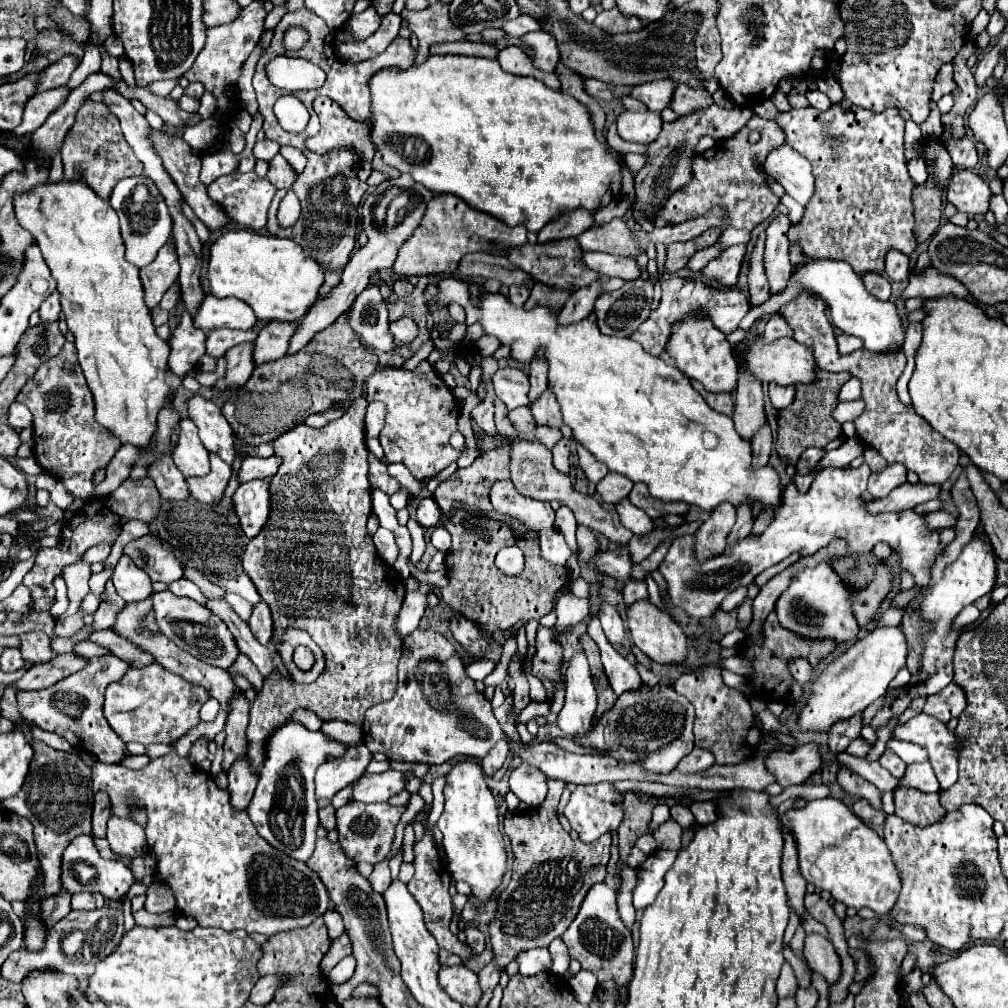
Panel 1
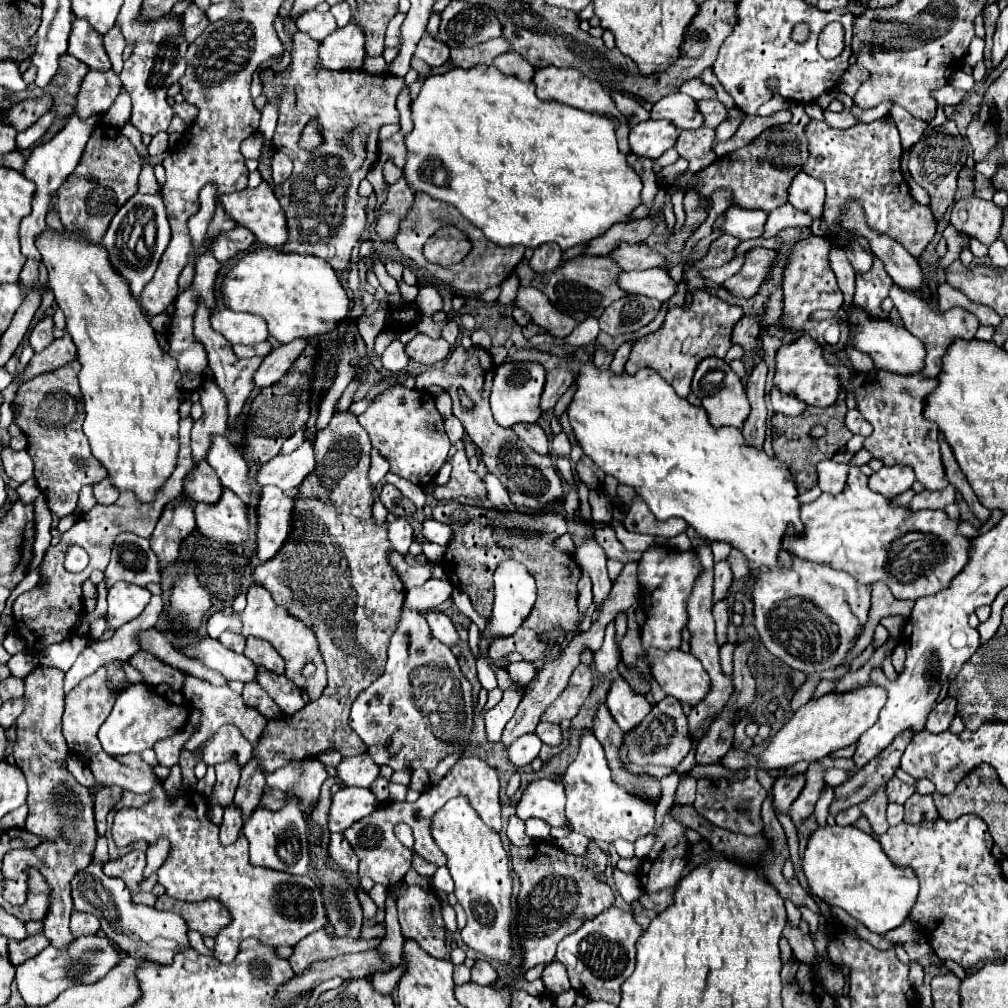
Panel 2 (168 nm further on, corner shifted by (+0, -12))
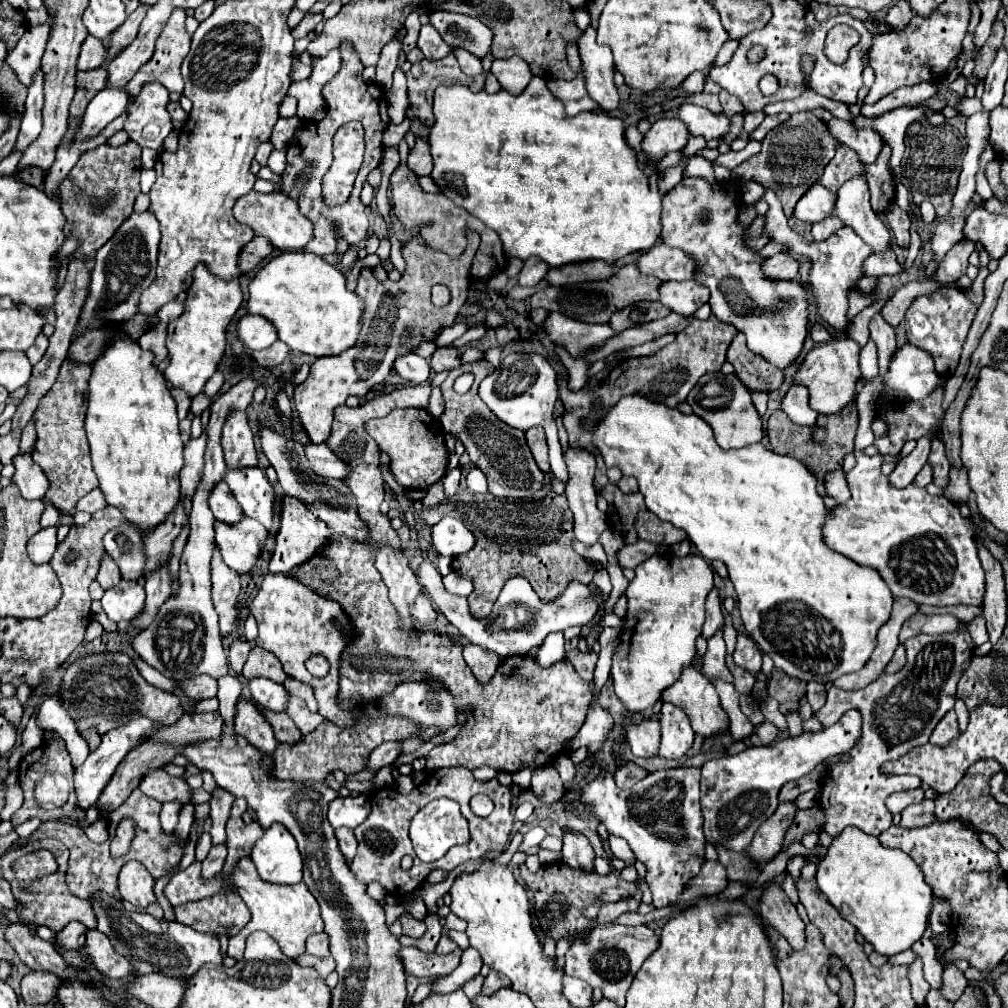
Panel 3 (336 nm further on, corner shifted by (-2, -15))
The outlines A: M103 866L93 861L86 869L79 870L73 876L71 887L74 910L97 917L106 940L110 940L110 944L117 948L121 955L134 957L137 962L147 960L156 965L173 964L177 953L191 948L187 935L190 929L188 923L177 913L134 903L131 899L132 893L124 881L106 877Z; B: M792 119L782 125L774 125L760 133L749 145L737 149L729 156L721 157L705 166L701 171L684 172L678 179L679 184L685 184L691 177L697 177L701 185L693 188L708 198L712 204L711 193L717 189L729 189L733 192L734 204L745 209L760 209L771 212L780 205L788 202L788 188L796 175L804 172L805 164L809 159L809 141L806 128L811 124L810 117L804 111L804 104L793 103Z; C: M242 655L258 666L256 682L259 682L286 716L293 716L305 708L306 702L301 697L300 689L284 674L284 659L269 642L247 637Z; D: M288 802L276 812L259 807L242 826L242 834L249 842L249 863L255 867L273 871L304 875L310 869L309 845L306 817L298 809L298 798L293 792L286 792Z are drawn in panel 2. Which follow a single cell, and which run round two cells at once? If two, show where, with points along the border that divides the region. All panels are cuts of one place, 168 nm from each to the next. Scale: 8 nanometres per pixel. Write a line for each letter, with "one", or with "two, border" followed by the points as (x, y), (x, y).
A: one
B: one
C: two, border (258, 668), (263, 667), (267, 671), (283, 674)
D: one

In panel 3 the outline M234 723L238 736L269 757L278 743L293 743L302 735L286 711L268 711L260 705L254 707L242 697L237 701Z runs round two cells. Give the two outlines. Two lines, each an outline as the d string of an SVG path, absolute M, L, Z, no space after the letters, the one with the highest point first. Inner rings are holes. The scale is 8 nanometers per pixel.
M239 697L237 701L234 723L238 736L242 736L247 743L261 751L262 754L269 757L273 755L278 741L271 724L253 704L242 697Z
M260 705L256 706L256 709L258 709L262 716L267 719L267 722L271 724L278 743L293 743L301 739L302 732L299 731L295 722L287 716L286 711L268 711L267 708L260 707Z

